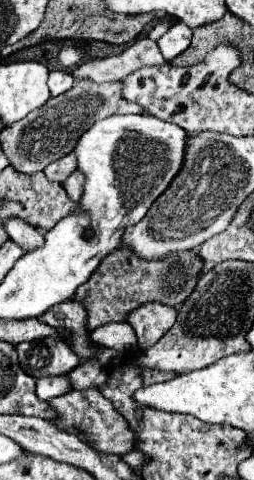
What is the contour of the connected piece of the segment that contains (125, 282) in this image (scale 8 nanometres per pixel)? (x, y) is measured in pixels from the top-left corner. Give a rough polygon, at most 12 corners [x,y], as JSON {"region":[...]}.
{"region":[[119,248],[75,298],[87,328],[147,302],[179,310],[203,262],[195,250],[143,262]]}

